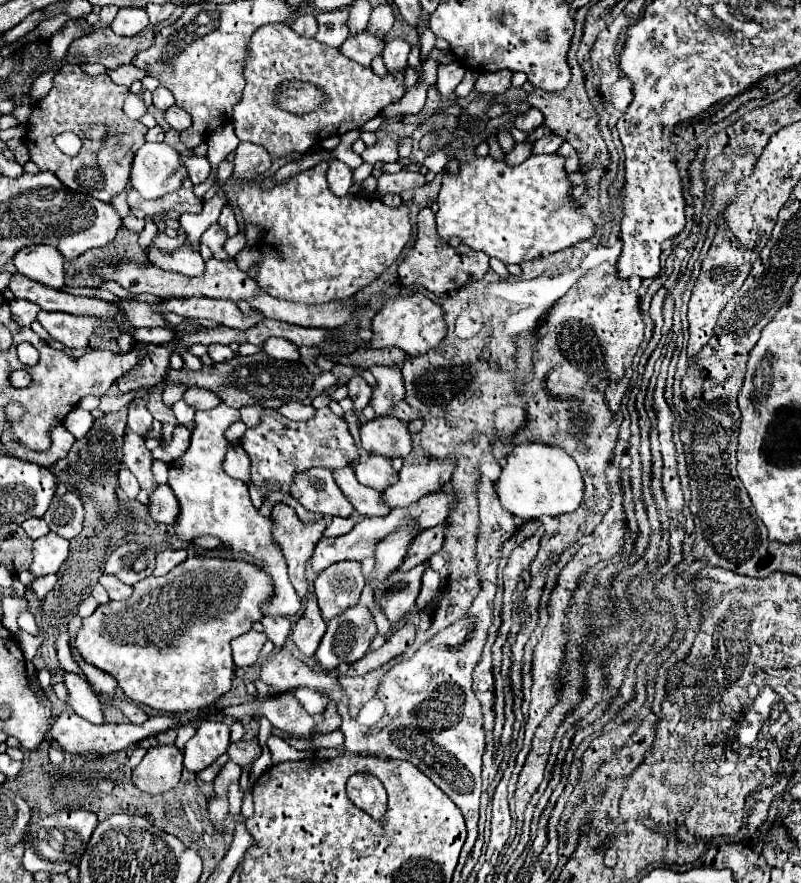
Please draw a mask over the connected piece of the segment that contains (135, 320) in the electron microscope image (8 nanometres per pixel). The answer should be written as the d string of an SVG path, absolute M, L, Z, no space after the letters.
M119 302L117 306L121 306L127 314L127 318L131 320L131 324L137 324L137 328L169 328L169 322L151 310L149 304L141 304L141 302Z

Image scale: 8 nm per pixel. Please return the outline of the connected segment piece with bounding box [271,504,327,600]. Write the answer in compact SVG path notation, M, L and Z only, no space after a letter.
M275 504L271 512L271 520L273 520L273 538L277 540L277 544L285 554L291 584L297 596L303 600L309 588L305 578L305 562L311 558L315 544L323 536L327 522L319 520L315 524L303 526L295 510L289 508L287 504Z

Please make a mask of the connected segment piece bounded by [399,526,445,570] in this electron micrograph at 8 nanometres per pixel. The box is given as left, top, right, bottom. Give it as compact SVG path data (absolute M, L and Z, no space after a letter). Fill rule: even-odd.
M433 526L429 530L423 530L415 538L415 542L409 546L407 556L399 570L411 570L413 566L427 562L429 556L433 556L435 552L441 550L443 540L445 540L445 526Z

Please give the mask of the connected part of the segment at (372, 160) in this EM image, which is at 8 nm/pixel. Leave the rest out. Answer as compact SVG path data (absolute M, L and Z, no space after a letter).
M389 134L381 142L377 142L373 148L365 148L365 152L361 154L361 158L365 162L369 162L369 164L377 164L377 162L397 162L397 150L399 150L401 140L403 140L403 136Z

